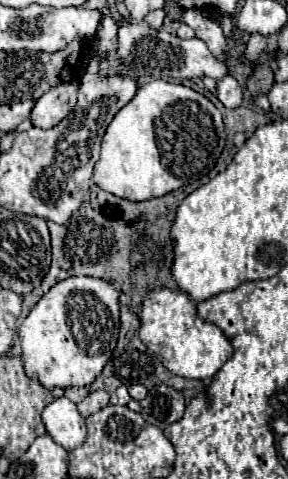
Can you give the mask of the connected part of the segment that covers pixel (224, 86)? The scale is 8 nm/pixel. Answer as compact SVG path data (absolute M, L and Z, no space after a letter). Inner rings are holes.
M226 75L226 79L218 81L216 97L224 103L224 107L240 107L240 103L242 103L242 89L240 89L238 81L232 75Z

